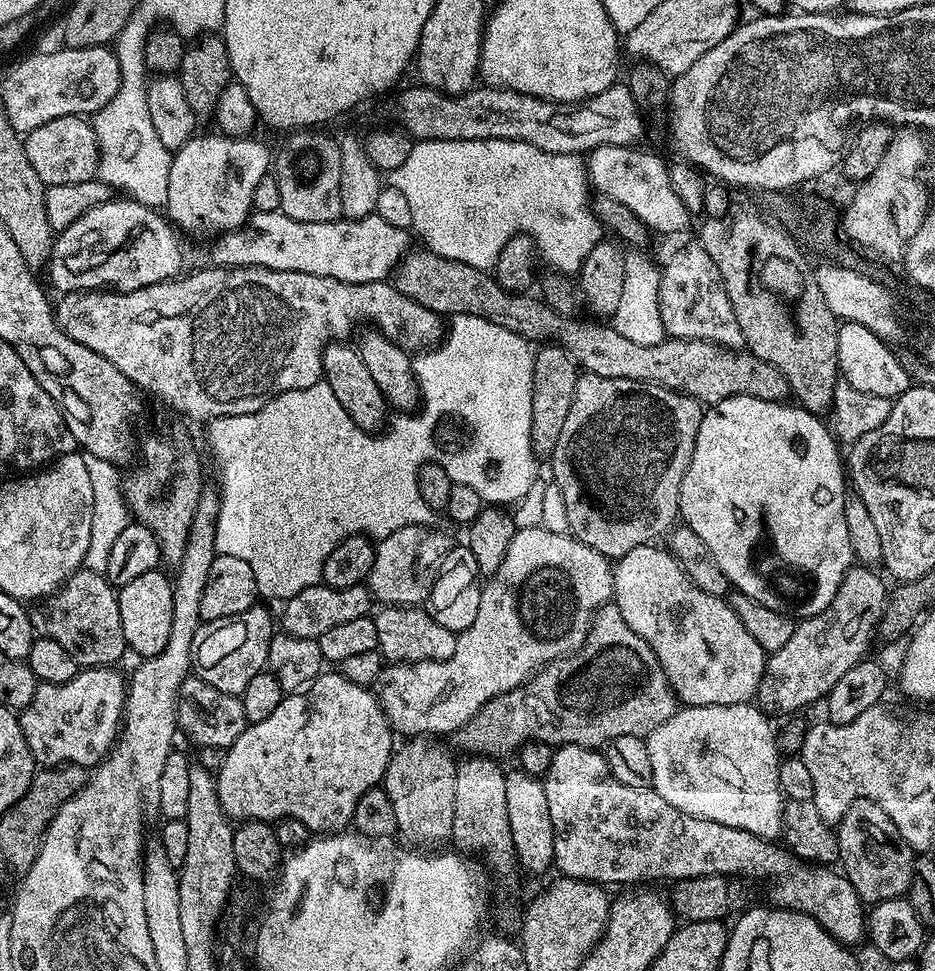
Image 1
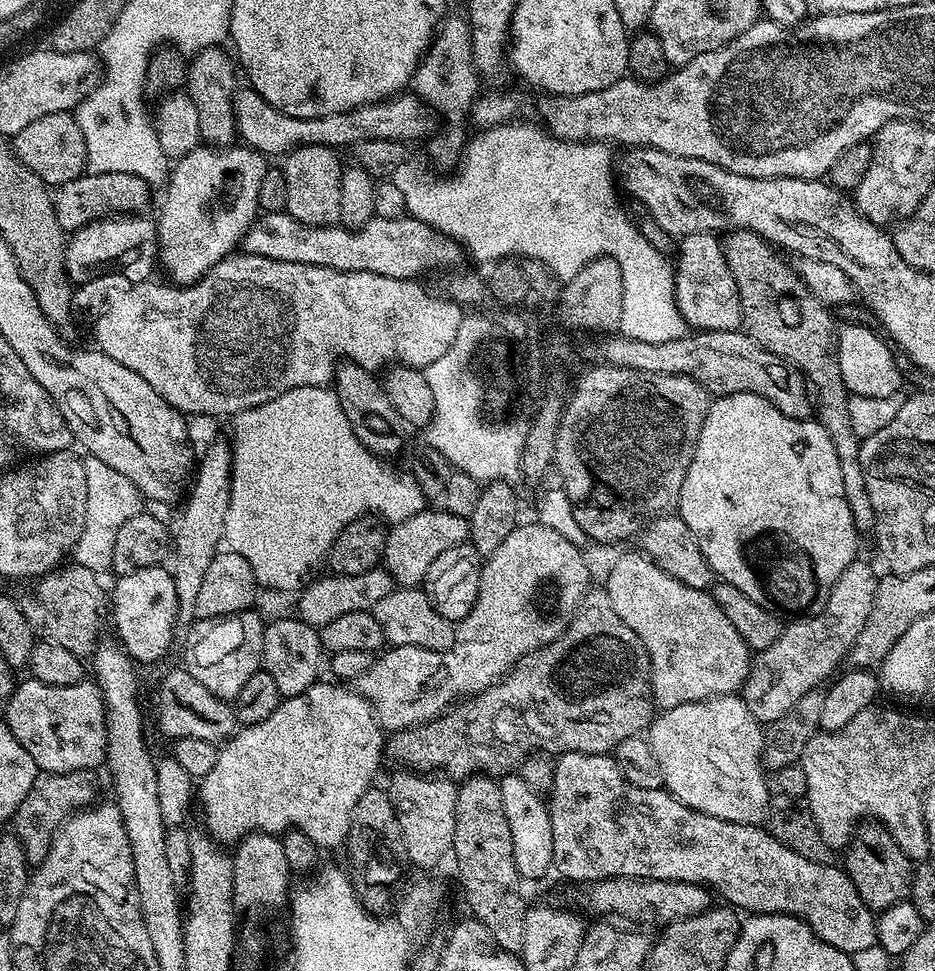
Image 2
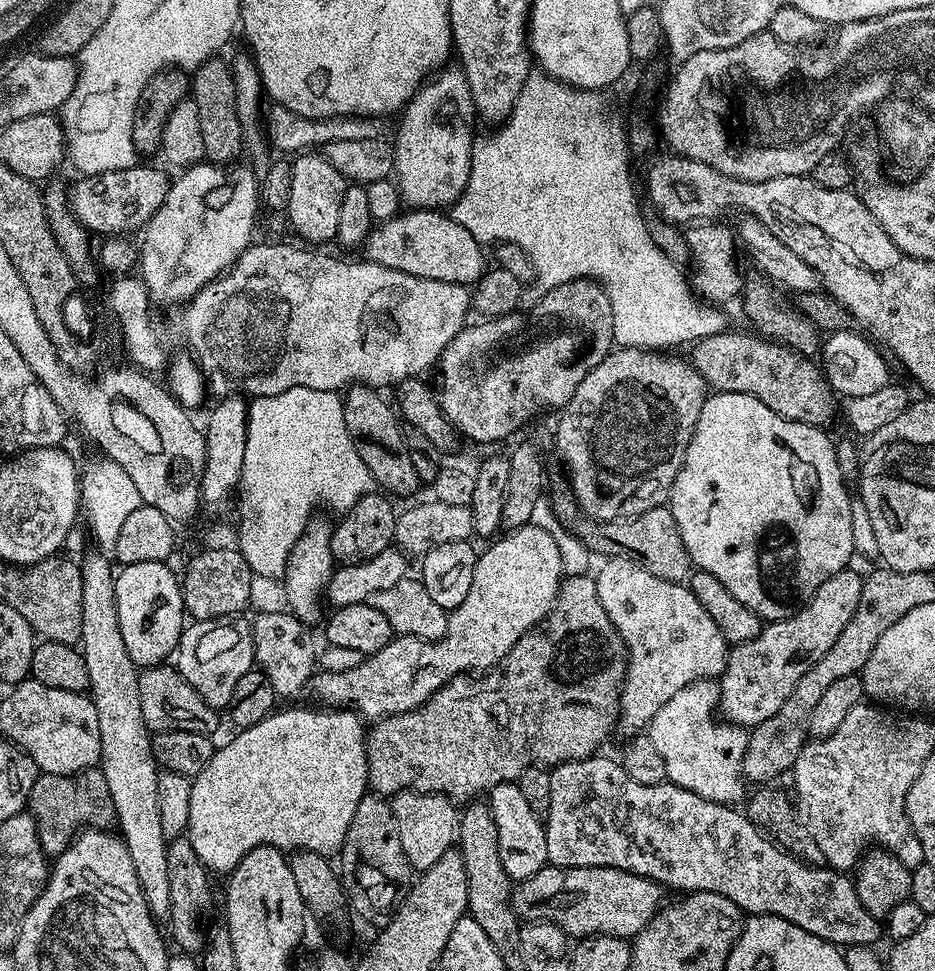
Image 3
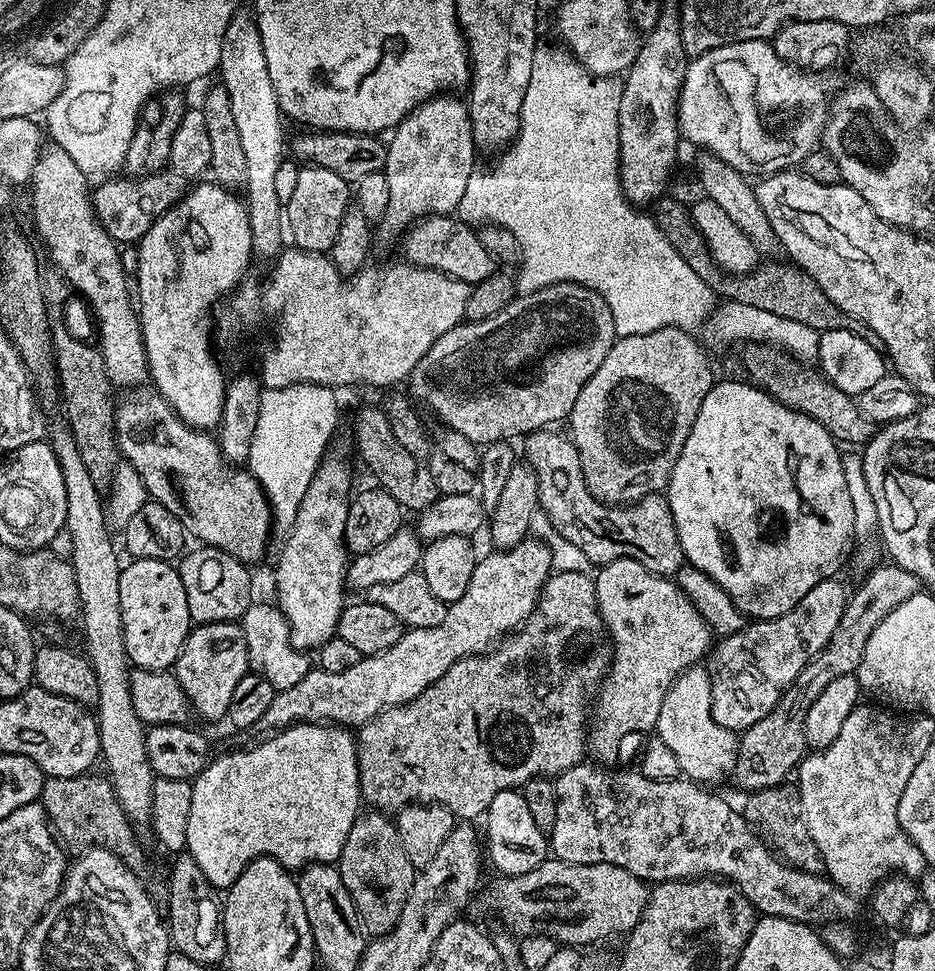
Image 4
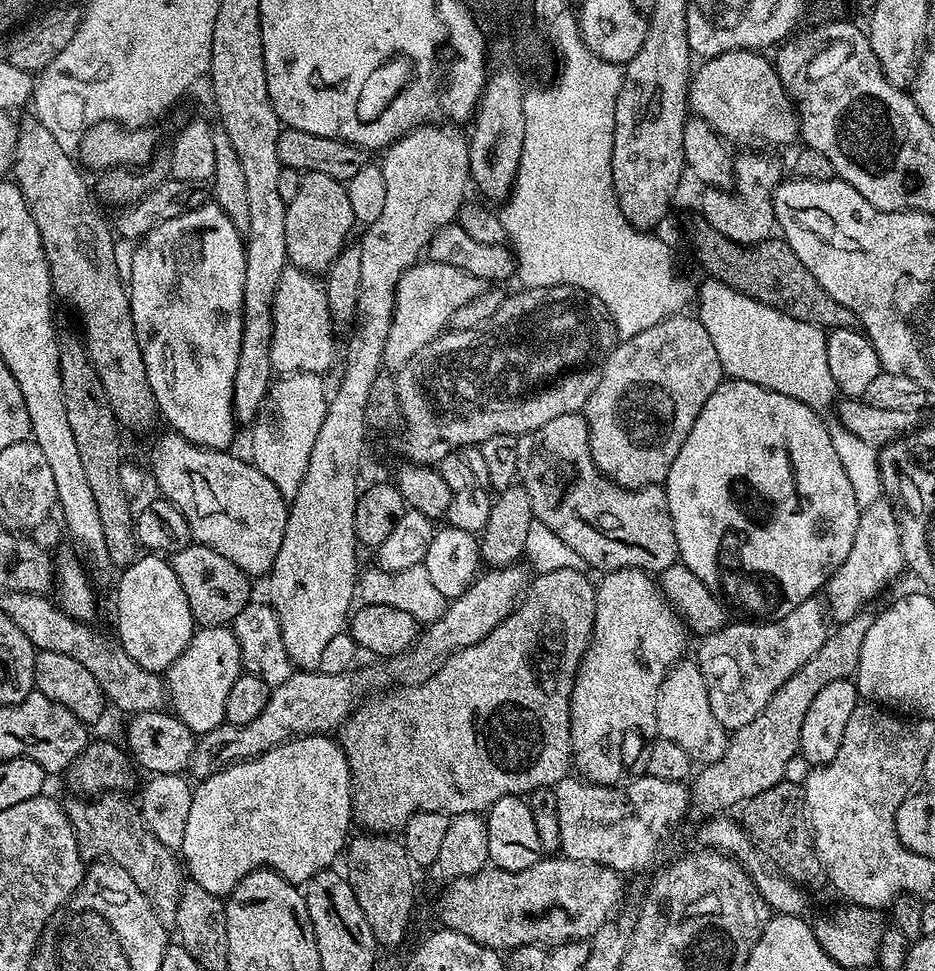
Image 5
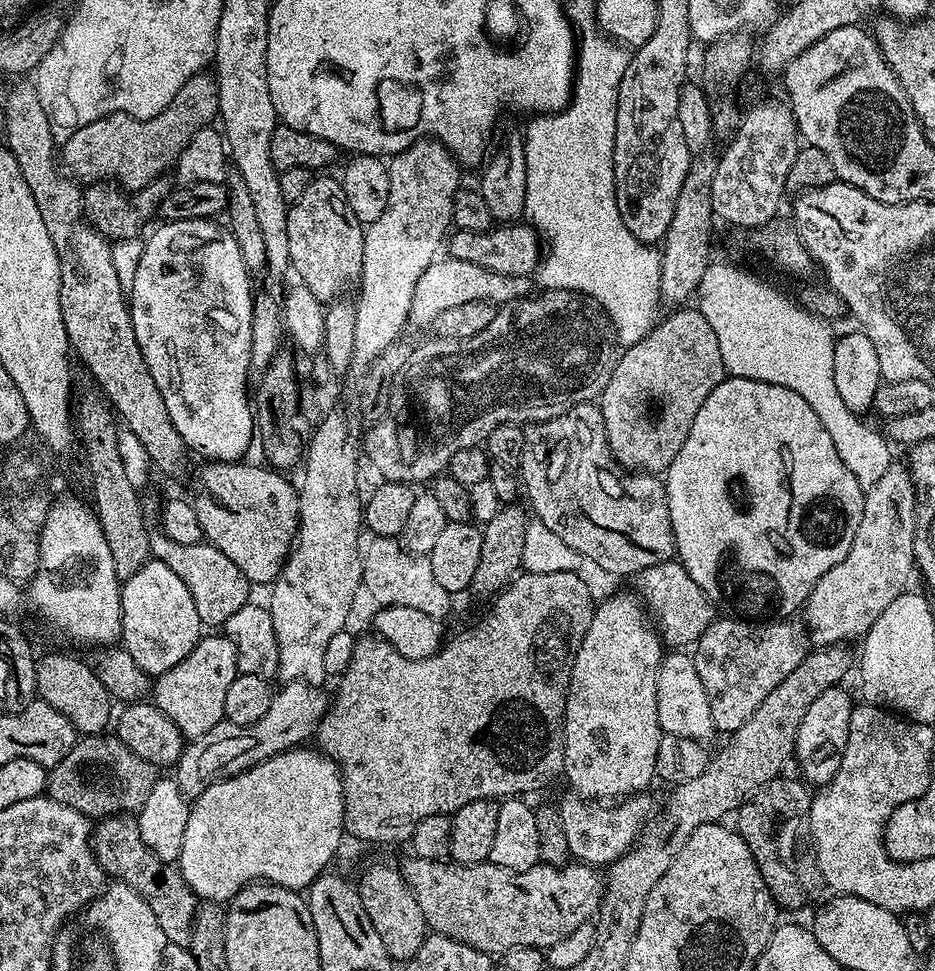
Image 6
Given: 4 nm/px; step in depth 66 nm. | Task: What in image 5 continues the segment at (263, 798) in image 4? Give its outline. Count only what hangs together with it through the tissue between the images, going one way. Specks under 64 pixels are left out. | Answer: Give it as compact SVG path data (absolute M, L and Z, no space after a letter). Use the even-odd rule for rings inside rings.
M321 734L319 736L297 736L294 740L287 740L285 744L274 746L268 752L254 757L252 760L240 760L237 764L230 764L221 772L208 776L205 780L195 785L190 802L190 814L186 821L186 838L182 838L182 846L179 851L182 853L182 864L190 877L191 883L202 886L202 890L210 890L210 894L221 898L227 897L229 892L250 874L259 868L273 868L282 878L286 878L291 884L303 886L310 877L318 874L324 869L331 869L341 859L346 845L350 840L348 831L354 828L354 817L352 815L352 775L350 766L343 748L331 735Z

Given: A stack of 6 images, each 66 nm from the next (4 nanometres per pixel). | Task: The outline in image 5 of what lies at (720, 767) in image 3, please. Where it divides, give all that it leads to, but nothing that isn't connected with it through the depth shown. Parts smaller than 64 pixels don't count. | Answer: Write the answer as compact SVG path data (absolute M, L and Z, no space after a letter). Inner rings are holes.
M691 659L677 662L662 682L660 701L656 707L656 731L663 739L678 742L678 746L688 752L688 757L701 765L712 764L728 749L729 733L720 725L718 718L714 718L706 682L700 667Z

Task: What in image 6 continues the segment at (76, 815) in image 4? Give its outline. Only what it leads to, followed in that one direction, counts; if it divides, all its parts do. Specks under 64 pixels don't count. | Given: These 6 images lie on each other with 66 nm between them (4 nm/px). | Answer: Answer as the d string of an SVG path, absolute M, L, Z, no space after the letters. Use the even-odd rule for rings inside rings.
M117 814L103 817L91 833L91 845L105 873L112 878L119 877L123 883L129 884L143 898L146 906L154 910L154 918L158 918L158 926L162 926L162 934L166 934L169 944L188 946L198 897L190 890L186 878L182 878L176 864L162 862L162 858L158 858L158 854L154 854L154 850L150 850L146 842L142 842L136 816Z

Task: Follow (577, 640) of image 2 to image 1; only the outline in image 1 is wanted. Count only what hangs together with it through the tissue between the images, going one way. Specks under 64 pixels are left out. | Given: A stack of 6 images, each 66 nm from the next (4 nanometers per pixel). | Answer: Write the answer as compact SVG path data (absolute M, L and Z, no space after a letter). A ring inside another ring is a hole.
M615 603L603 604L592 621L592 629L577 652L558 658L544 665L531 680L519 688L495 696L470 722L463 724L454 733L456 744L464 754L479 754L504 758L507 752L515 753L528 741L540 741L553 746L573 744L583 748L603 749L614 738L623 736L647 737L662 722L677 712L676 692L670 686L651 644L634 634L626 626L626 618L616 609Z

